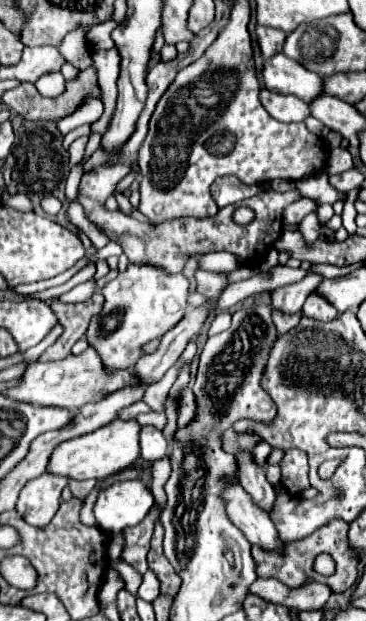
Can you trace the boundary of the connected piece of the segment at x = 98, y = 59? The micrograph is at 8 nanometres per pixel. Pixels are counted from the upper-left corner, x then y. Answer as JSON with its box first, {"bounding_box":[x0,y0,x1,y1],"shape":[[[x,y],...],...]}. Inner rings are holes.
{"bounding_box":[91,47,121,135],"shape":[[[116,47],[106,51],[95,51],[92,54],[93,63],[97,69],[98,82],[102,90],[101,100],[104,112],[99,121],[91,125],[91,133],[103,135],[111,123],[118,96],[117,79],[120,74],[121,57]]]}

